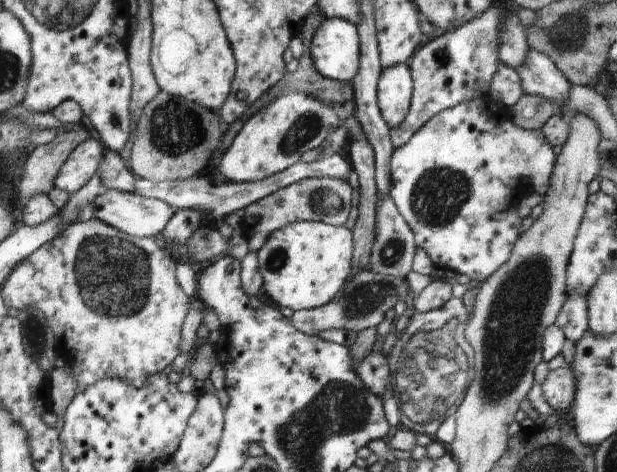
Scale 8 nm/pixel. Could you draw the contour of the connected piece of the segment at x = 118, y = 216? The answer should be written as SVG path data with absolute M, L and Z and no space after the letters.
M103 188L93 201L94 217L99 221L106 222L107 225L114 226L115 229L122 230L131 236L155 237L161 236L166 225L174 217L176 209L171 207L166 201L155 198L146 198L131 191L119 191Z

